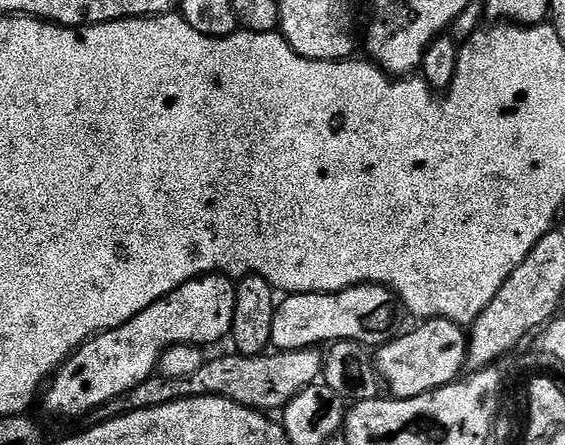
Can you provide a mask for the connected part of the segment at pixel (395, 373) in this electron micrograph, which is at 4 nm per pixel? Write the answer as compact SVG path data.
M438 318L420 322L418 326L416 331L411 331L400 339L392 338L384 342L376 350L380 351L373 355L380 380L396 399L417 397L426 391L449 385L460 378L467 367L469 335L460 324Z

